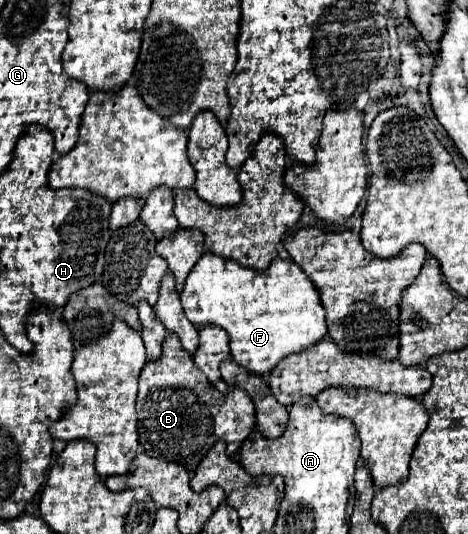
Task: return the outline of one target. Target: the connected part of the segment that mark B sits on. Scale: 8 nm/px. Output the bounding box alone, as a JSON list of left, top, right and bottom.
[136,333,256,473]

